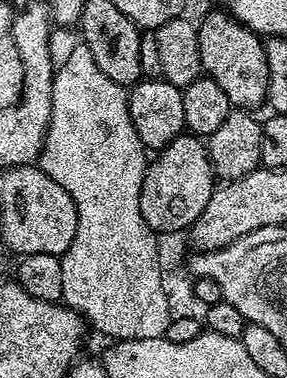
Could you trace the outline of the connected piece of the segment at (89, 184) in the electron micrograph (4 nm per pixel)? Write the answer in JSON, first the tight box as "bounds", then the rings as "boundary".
{"bounds":[38,43,173,342],"boundary":[[[76,43],[76,46],[69,51],[64,57],[64,62],[59,62],[58,68],[55,70],[52,79],[52,110],[50,111],[50,123],[48,130],[44,136],[44,145],[40,149],[38,158],[38,168],[46,175],[50,175],[50,179],[54,179],[54,183],[58,183],[58,187],[63,187],[66,195],[70,195],[70,199],[74,199],[76,204],[76,214],[78,215],[78,227],[74,231],[74,239],[70,243],[70,247],[66,247],[66,251],[60,254],[59,259],[62,263],[62,301],[69,309],[73,309],[84,318],[89,326],[92,325],[100,333],[112,337],[113,342],[129,341],[130,339],[158,339],[164,336],[167,325],[170,324],[173,317],[166,305],[166,294],[162,291],[162,279],[160,271],[162,268],[162,252],[160,253],[160,245],[158,235],[146,223],[146,219],[142,219],[142,203],[140,196],[142,195],[142,183],[144,176],[150,164],[149,154],[144,148],[142,139],[138,139],[138,131],[134,131],[134,123],[130,123],[130,107],[128,106],[128,89],[123,85],[114,83],[114,79],[109,79],[107,75],[102,75],[98,63],[94,63],[94,55],[90,55],[90,47],[86,47],[83,43]]]}

